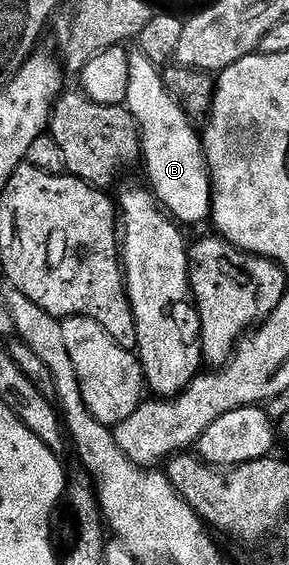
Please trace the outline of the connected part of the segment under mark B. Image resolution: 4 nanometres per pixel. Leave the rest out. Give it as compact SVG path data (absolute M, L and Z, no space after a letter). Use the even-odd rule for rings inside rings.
M139 50L129 52L129 65L131 66L131 82L128 83L125 104L129 114L137 124L137 132L141 135L141 160L145 172L149 175L148 187L157 198L157 203L178 225L201 224L210 219L213 210L213 184L209 181L209 169L205 167L205 149L202 137L195 129L194 121L189 119L179 102L167 90L164 75L159 71L158 65L147 58Z

